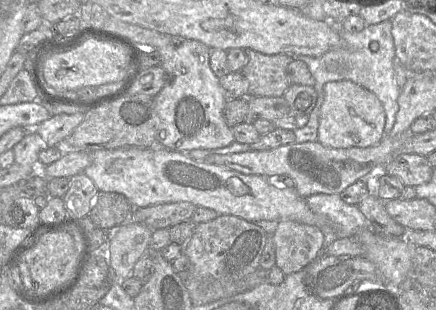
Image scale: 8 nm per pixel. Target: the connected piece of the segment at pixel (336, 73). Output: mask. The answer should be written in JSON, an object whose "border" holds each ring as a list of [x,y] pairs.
{"border":[[[391,20],[367,25],[360,32],[349,32],[339,28],[343,47],[331,49],[323,55],[316,57],[293,57],[293,59],[299,59],[308,66],[315,79],[314,88],[317,93],[316,105],[309,114],[307,123],[294,130],[295,143],[317,141],[320,111],[324,100],[324,85],[331,81],[350,80],[373,92],[381,101],[385,110],[384,136],[391,131],[396,120],[398,97],[401,93],[401,88],[397,84],[394,72],[395,46],[391,30]]]}

